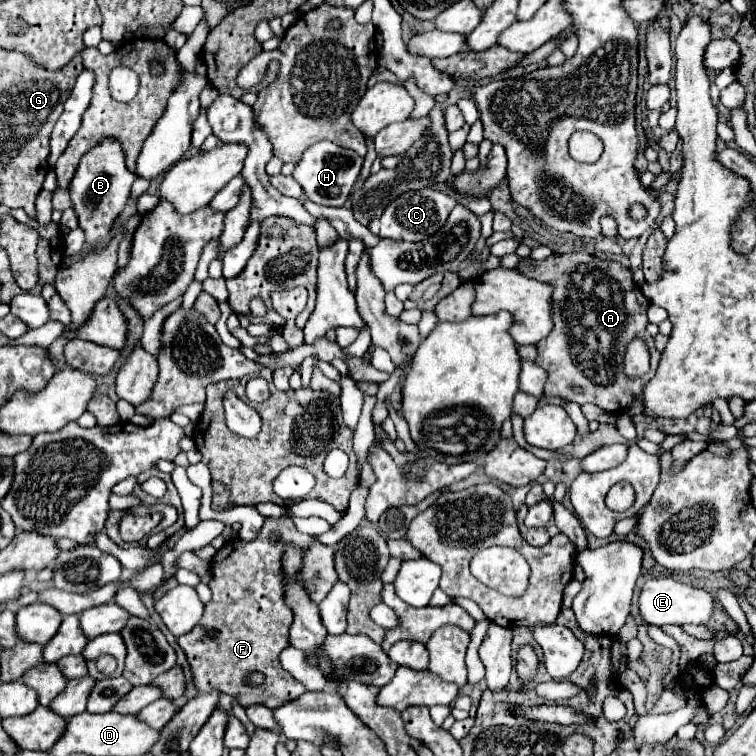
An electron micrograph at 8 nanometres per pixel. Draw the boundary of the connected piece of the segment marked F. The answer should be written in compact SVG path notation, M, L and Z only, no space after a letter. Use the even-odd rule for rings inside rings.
M286 517L265 518L256 541L230 541L230 551L225 551L224 544L212 559L212 579L208 583L212 599L206 603L198 625L178 639L178 645L188 657L194 687L200 693L220 689L222 693L236 697L242 707L258 703L276 709L306 691L300 681L280 669L278 661L280 651L288 647L288 631L294 617L284 601L286 573L282 555L288 543L302 547L302 567L296 573L296 579L304 583L314 603L320 603L332 589L332 583L338 581L332 547L316 541L316 537L300 533ZM274 535L278 535L278 543L272 543ZM254 671L264 675L264 683L258 687L246 685L246 677Z

